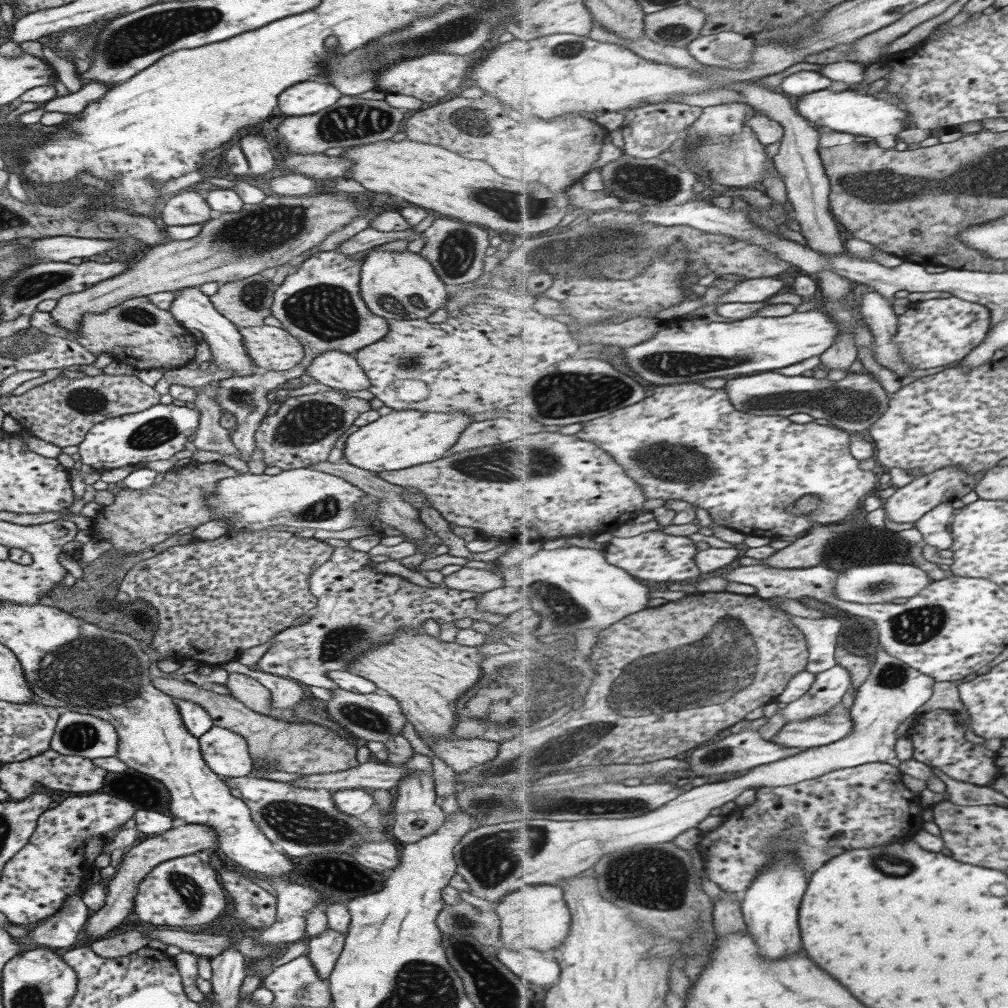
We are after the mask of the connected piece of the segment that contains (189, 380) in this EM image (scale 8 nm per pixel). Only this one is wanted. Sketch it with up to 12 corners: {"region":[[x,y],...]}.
{"region":[[175,367],[163,370],[152,386],[160,395],[170,384],[204,387],[231,377],[226,369]]}

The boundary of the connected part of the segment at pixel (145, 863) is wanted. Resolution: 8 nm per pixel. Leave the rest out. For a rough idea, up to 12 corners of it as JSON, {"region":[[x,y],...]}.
{"region":[[183,824],[126,849],[89,915],[89,938],[132,911],[138,884],[154,866],[197,854],[215,830]]}

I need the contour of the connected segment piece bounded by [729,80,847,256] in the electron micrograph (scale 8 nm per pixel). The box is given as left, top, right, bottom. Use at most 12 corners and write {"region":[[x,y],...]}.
{"region":[[741,81],[729,89],[785,136],[773,157],[813,250],[846,252],[820,157],[822,129],[789,95]]}

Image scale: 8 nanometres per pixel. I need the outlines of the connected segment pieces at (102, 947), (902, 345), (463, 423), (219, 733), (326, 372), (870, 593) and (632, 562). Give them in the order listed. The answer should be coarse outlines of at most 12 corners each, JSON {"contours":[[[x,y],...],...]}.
{"contours":[[[131,930],[97,939],[90,949],[119,958],[146,946],[146,932]],[[954,295],[910,304],[895,344],[920,373],[986,341],[989,307]],[[391,410],[345,440],[342,461],[386,473],[433,462],[464,412]],[[212,726],[198,740],[219,778],[248,776],[246,740]],[[337,350],[317,354],[304,374],[337,390],[365,390],[355,358]],[[913,563],[844,570],[834,594],[863,605],[913,598],[933,581]],[[663,527],[612,537],[604,554],[655,587],[702,574],[695,542]]]}

